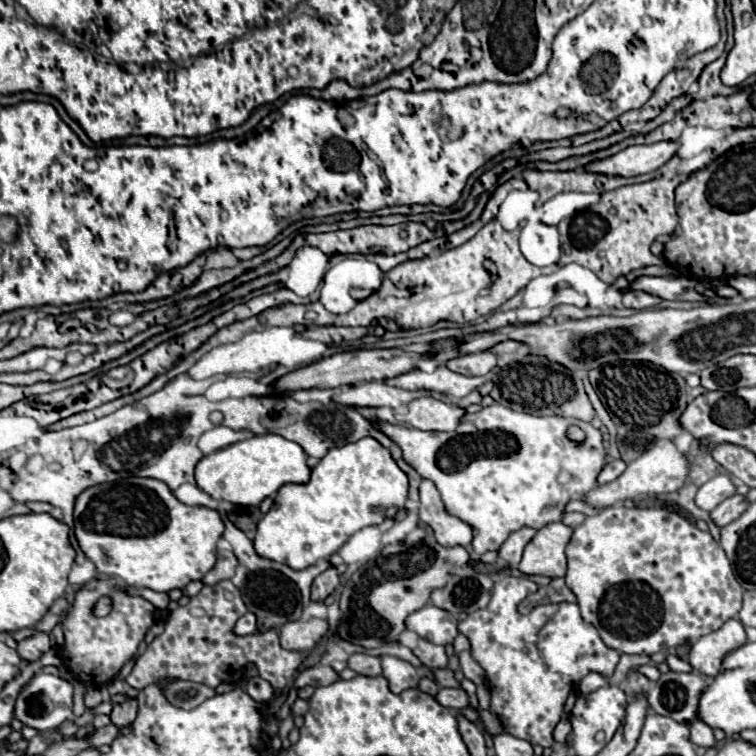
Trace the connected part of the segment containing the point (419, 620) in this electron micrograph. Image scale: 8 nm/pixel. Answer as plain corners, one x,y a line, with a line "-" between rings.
425,605
421,611
409,615
407,629
437,645
453,643
453,639
459,635
457,619
449,611
435,605

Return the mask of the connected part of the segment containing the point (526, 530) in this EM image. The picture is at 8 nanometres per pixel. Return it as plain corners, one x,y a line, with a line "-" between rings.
523,527
523,529
515,531
513,535
509,535
509,539
499,549
499,557
503,561
507,561
509,567
517,567
519,561
521,561
521,557
523,557
523,549
535,537
535,533
537,531
533,527

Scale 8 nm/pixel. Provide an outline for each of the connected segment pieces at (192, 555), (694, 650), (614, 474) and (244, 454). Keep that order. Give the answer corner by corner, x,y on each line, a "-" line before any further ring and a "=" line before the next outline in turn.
129,477
117,483
101,483
85,489
75,503
75,535
83,553
95,563
99,573
123,579
131,587
149,587
167,593
201,579
217,561
217,541
223,531
223,519
215,509
181,503
159,479
=
729,619
721,629
699,637
689,651
689,663
695,671
707,677
715,677
723,659
747,643
743,625
737,619
=
613,461
613,463
609,463
609,465
605,465
605,469
601,471
601,475
599,475
599,483
603,485
603,483
611,483
611,481
615,481
623,471
625,471
625,461
=
265,433
205,455
195,467
195,481
197,487
213,499
225,499
245,507
259,505
265,497
275,495
285,483
307,483
311,469
307,467
305,459
307,455
297,443
281,435

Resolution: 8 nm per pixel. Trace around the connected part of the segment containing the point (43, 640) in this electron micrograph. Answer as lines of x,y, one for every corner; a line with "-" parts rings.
35,633
17,643
17,653
25,661
37,661
49,649
49,637
45,633

